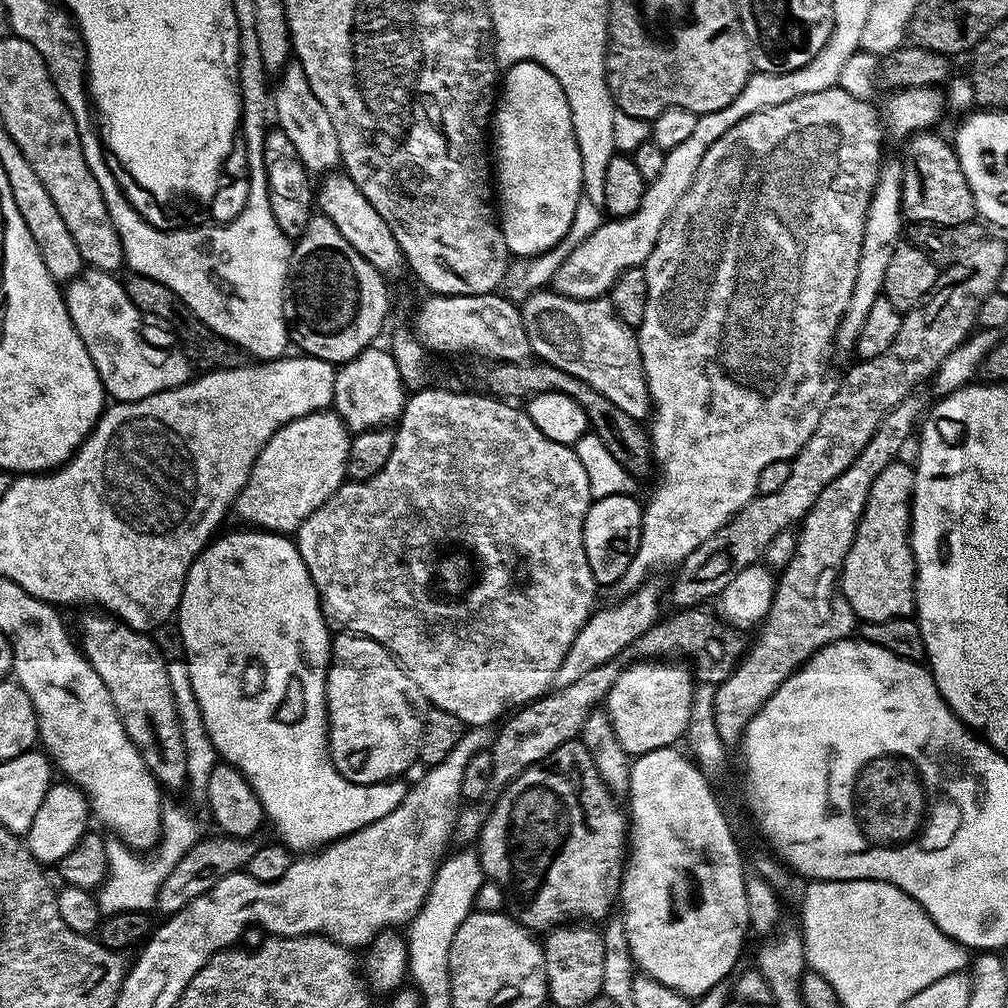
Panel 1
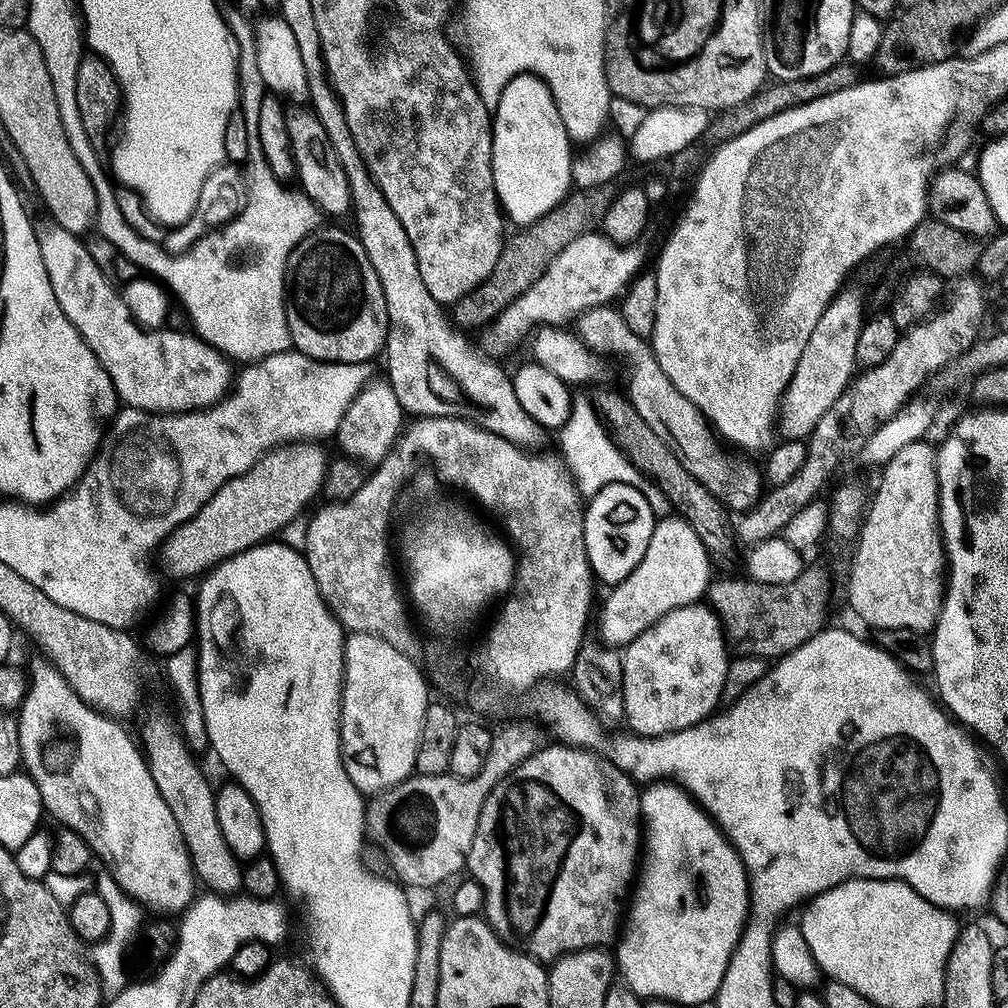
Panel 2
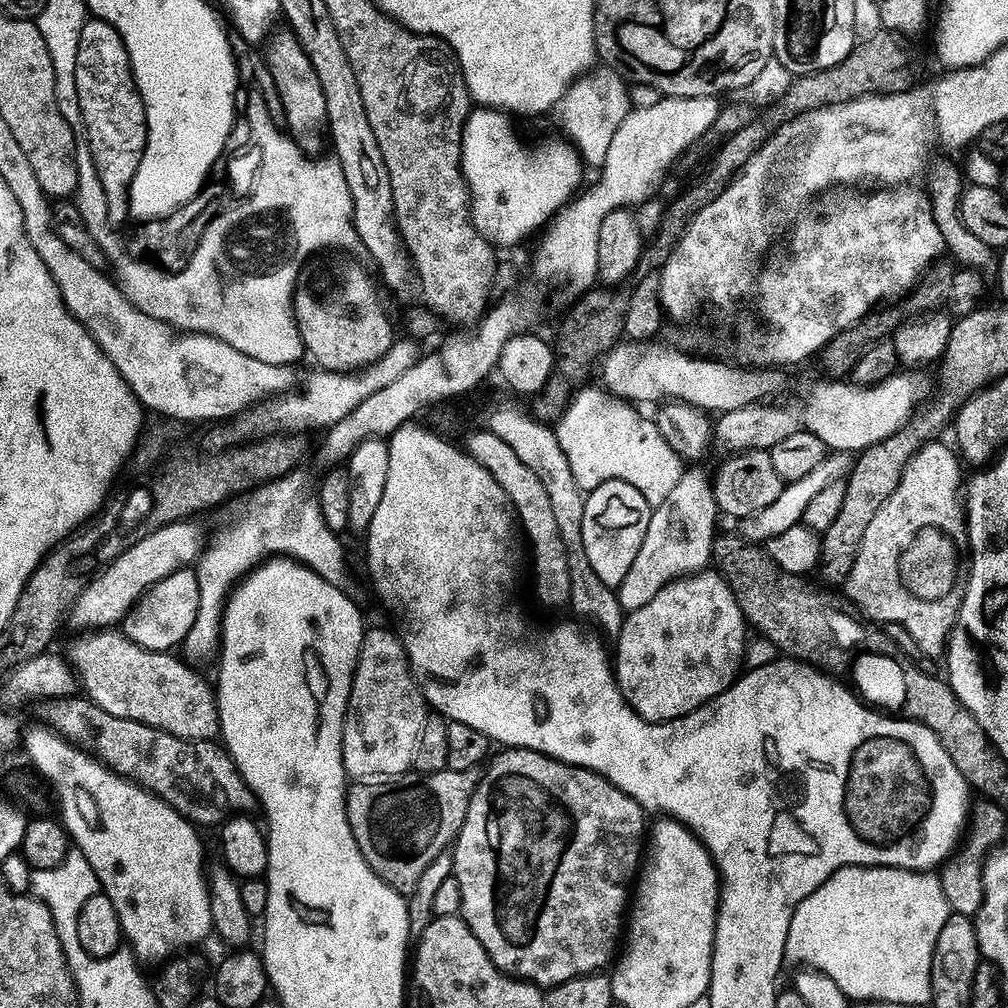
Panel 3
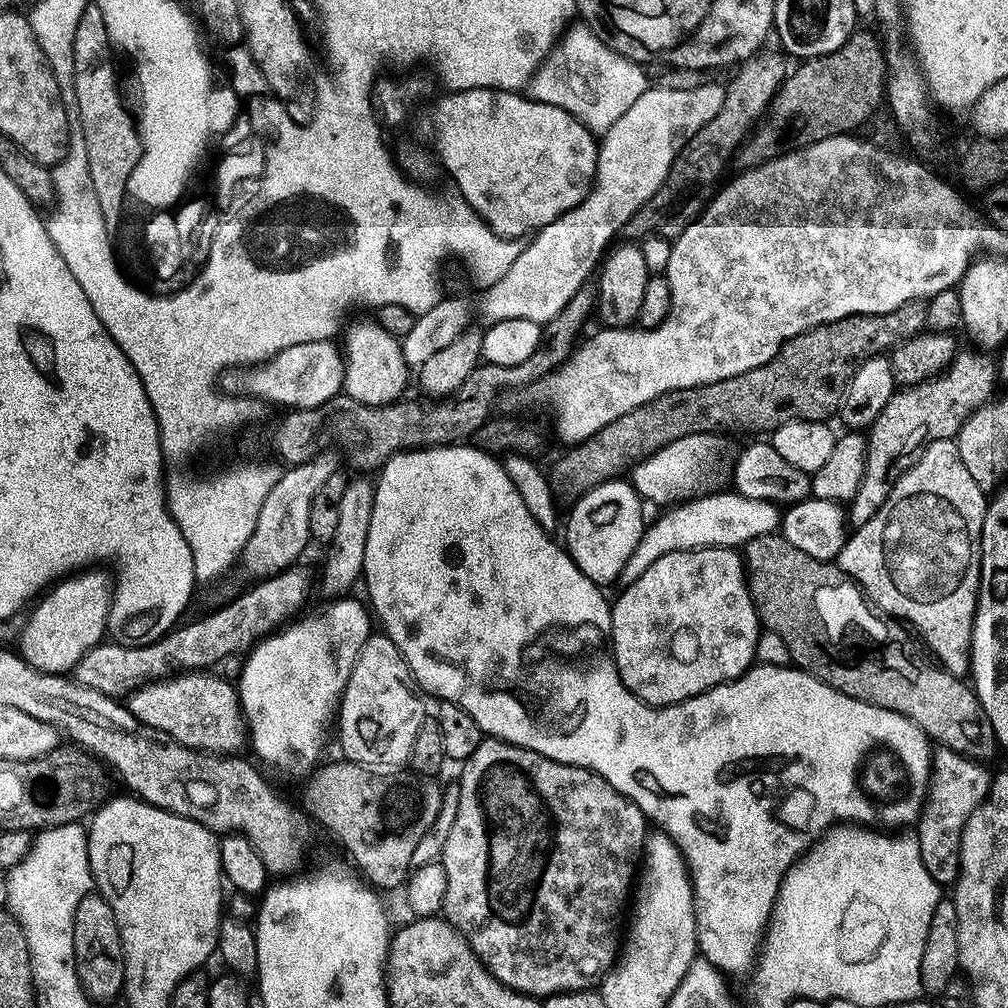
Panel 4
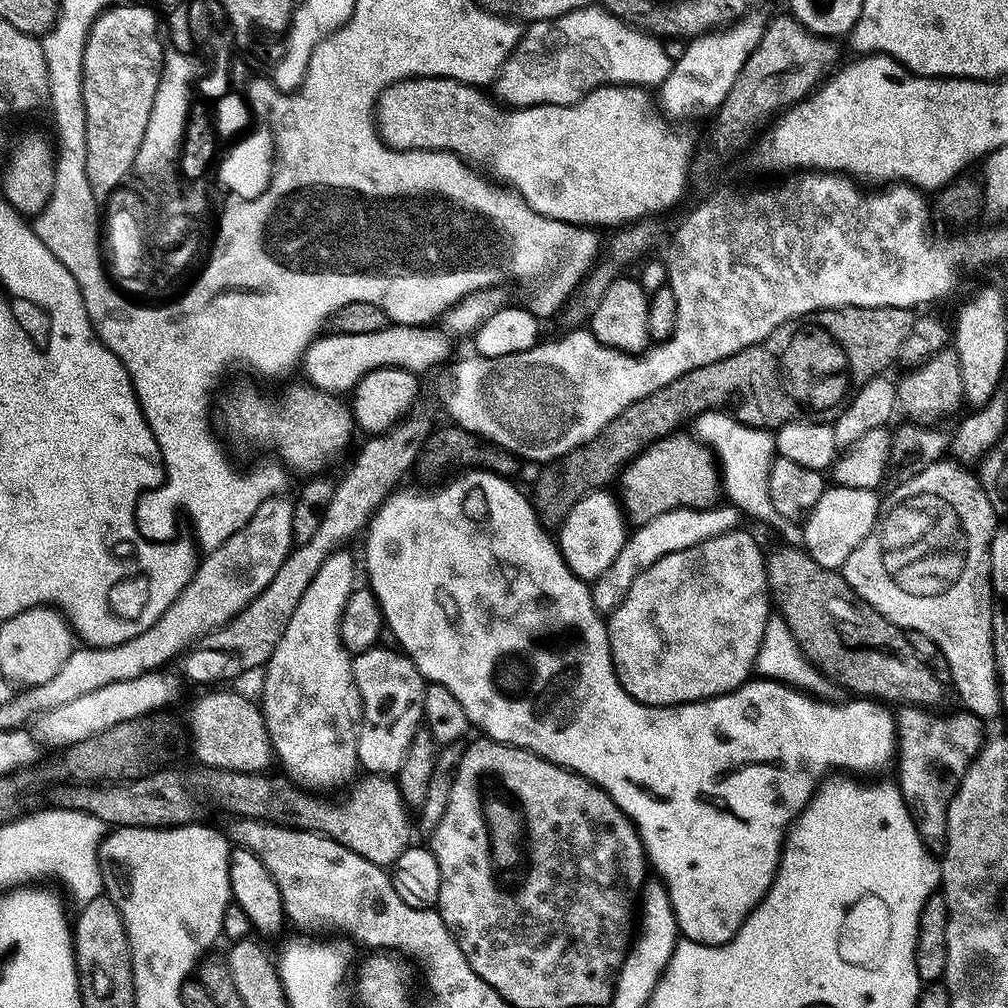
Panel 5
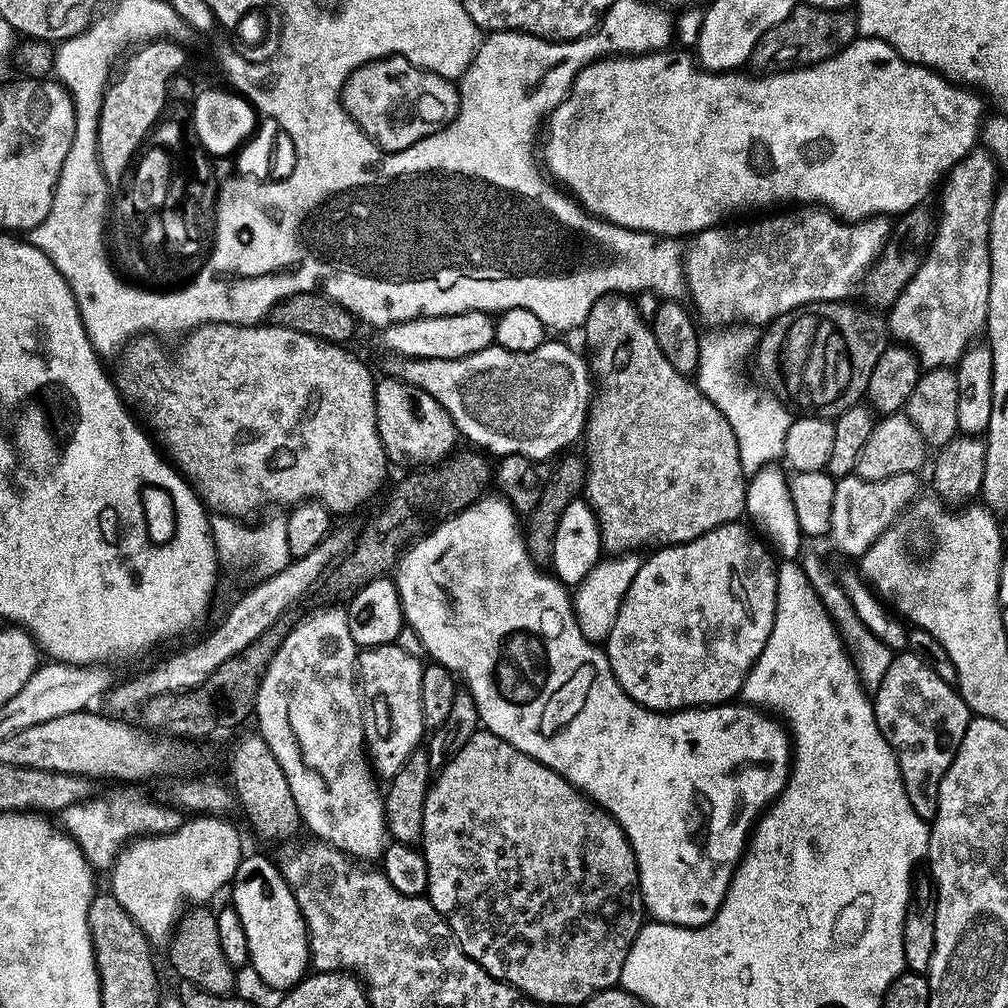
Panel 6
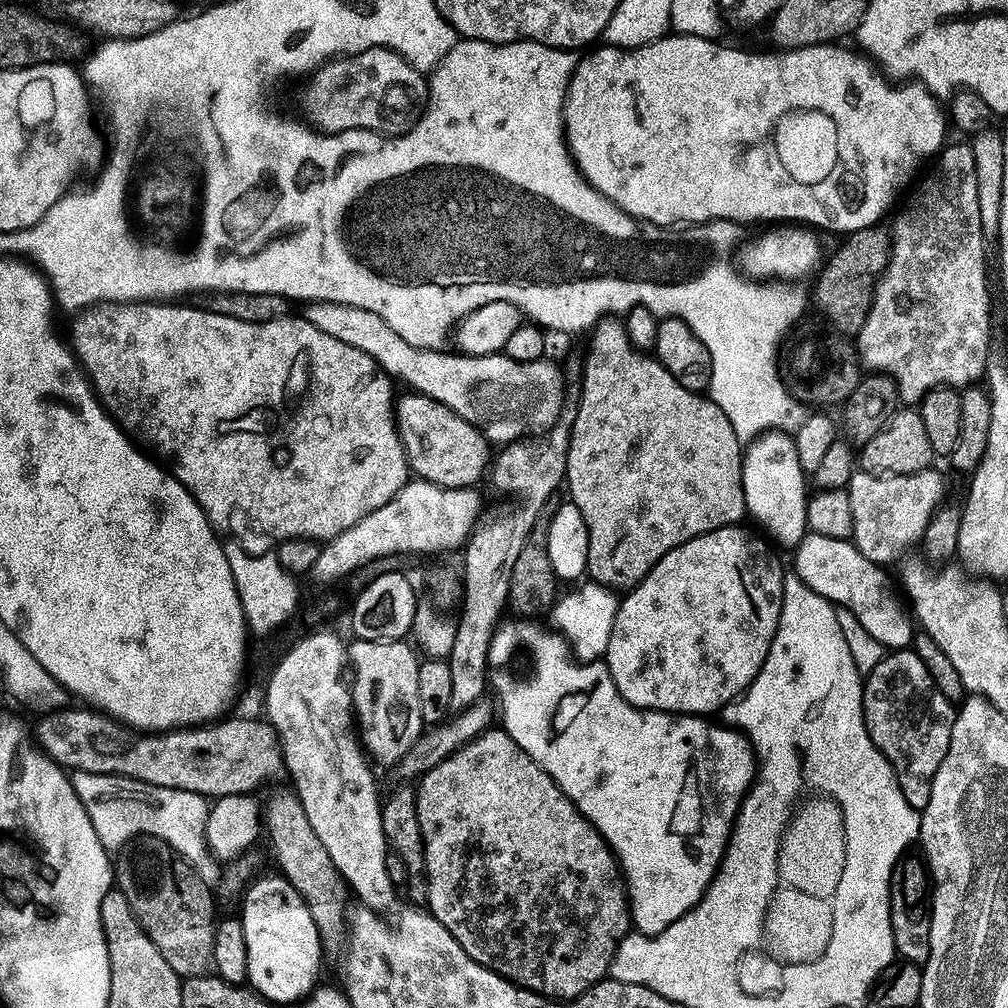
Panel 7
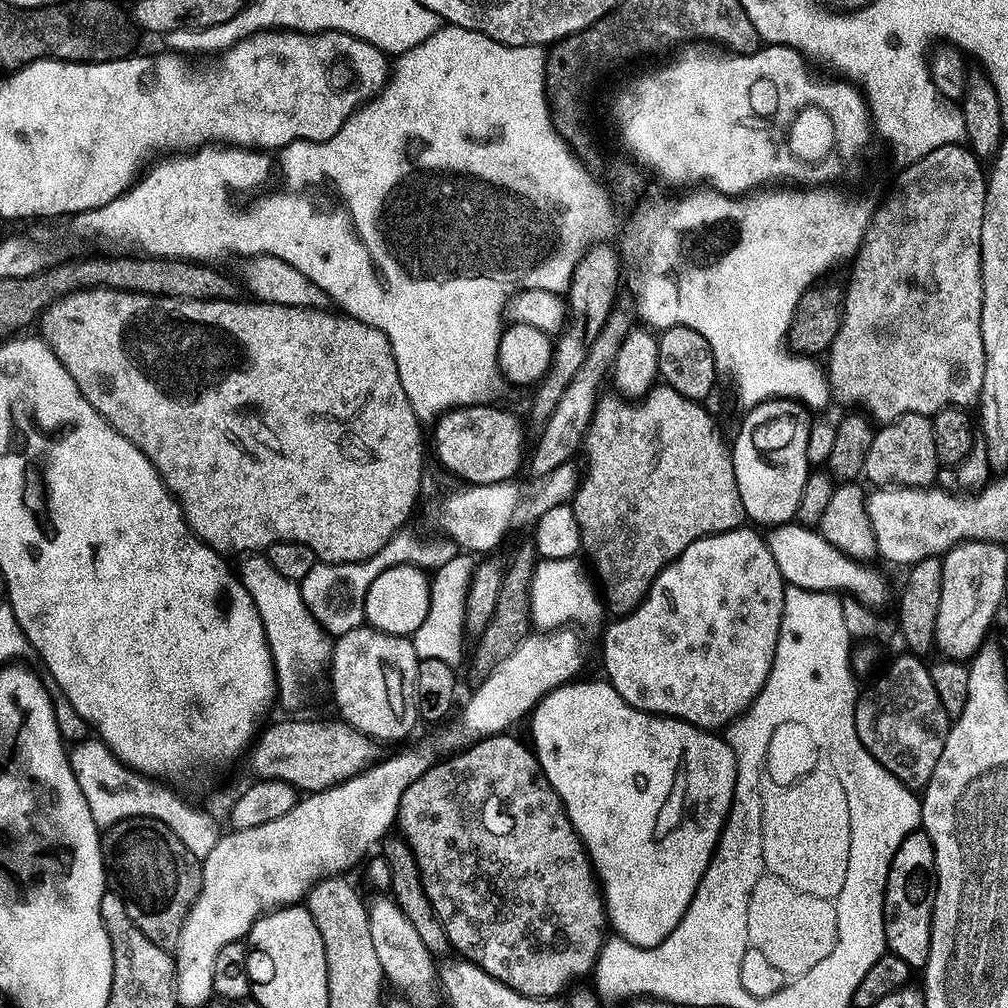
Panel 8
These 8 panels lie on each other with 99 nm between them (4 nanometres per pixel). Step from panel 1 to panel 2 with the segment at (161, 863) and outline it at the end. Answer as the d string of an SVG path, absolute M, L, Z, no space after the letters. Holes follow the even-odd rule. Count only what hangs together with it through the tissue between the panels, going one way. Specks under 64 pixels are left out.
M51 871L44 876L42 883L50 890L50 894L58 899L58 902L67 908L73 904L82 894L93 889L102 898L102 902L106 902L106 906L110 906L110 930L103 940L93 943L87 949L86 955L88 963L96 972L96 977L100 979L101 989L105 993L115 994L121 992L129 983L130 977L124 973L124 959L128 956L128 947L132 944L132 939L136 936L136 931L145 923L145 912L141 905L137 904L123 892L118 886L118 882L112 876L101 874L97 878L96 884L92 884L91 875L89 873L80 873L78 875L60 875ZM144 920L144 921L143 921ZM92 948L92 949L91 949Z

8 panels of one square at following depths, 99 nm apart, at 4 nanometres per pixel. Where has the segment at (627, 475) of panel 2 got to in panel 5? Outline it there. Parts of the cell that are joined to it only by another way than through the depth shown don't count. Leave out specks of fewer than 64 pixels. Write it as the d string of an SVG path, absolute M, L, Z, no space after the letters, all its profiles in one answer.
M719 409L704 411L702 415L696 417L692 427L694 427L692 430L696 439L711 448L715 454L721 472L721 487L725 497L729 497L727 499L731 505L745 517L748 515L772 528L787 547L804 548L803 525L774 510L773 500L769 498L769 470L777 453L775 435L769 429L748 427L733 419L729 413Z

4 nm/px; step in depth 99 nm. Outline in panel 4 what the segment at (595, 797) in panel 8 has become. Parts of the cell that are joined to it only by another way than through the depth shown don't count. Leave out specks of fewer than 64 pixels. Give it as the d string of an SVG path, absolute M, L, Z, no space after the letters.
M466 446L417 447L415 450L401 450L395 456L389 458L384 464L384 467L378 472L378 478L380 478L380 480L377 479L375 481L374 514L370 514L370 534L366 534L366 558L364 559L362 580L369 588L371 607L374 609L374 612L374 607L376 607L376 612L380 615L381 622L384 623L383 631L394 642L394 646L398 646L402 658L408 663L408 669L412 671L413 681L415 681L425 693L428 691L432 696L440 696L439 699L441 701L449 700L458 706L462 706L462 710L466 710L470 714L470 718L474 718L474 722L478 722L480 729L489 737L504 740L508 744L517 744L523 748L529 748L538 754L542 754L546 758L557 760L563 764L573 764L579 768L588 768L592 772L598 773L602 778L606 778L606 782L610 782L610 786L614 786L614 790L618 790L623 796L634 801L634 803L642 809L645 817L647 817L659 831L665 832L670 839L676 843L681 854L684 855L684 863L688 865L688 874L692 877L692 893L696 895L696 940L699 955L703 957L703 959L709 960L713 966L725 974L744 972L747 968L749 971L758 959L764 933L768 930L768 921L772 918L772 907L776 905L776 895L780 889L780 883L784 881L784 875L792 869L792 865L795 864L829 828L839 825L841 822L847 822L873 830L900 830L903 829L900 828L903 824L915 825L917 821L919 821L920 814L924 811L924 802L930 787L930 761L932 759L933 749L930 747L928 737L924 735L923 730L921 730L917 724L910 722L902 714L891 712L885 708L876 708L872 704L850 698L846 694L842 694L838 690L826 686L821 680L814 678L809 672L804 672L801 668L795 666L785 666L783 664L757 663L736 680L727 680L725 684L714 686L694 698L683 700L677 704L668 704L664 708L643 704L620 680L620 675L616 669L616 661L609 655L610 637L612 635L612 609L610 607L609 597L606 598L600 593L603 592L601 585L596 584L590 578L586 578L586 574L580 572L580 567L575 564L567 551L565 551L561 545L559 548L559 546L548 537L551 535L538 523L534 518L534 514L530 514L530 510L526 510L526 502L522 502L522 494L518 494L514 482L510 482L510 478L506 474L503 463L501 463L495 455L489 454L480 446L469 446L470 448L462 447Z

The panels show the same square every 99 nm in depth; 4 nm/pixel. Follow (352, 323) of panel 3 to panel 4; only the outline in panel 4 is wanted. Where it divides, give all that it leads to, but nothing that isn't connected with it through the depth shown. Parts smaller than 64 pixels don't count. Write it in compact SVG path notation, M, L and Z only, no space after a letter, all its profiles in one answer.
M375 319L356 320L342 332L342 355L344 358L343 391L350 398L365 403L367 407L383 407L392 404L405 395L410 366L404 357L404 345L392 336Z

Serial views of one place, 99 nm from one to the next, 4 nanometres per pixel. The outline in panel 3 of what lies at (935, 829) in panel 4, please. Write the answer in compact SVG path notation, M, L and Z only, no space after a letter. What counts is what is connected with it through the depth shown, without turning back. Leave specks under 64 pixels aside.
M980 798L977 804L975 801L962 843L944 861L938 872L940 885L946 894L948 907L952 912L975 917L976 912L982 906L984 901L984 857L1000 843L1005 835L1004 820L1006 820L1006 813L993 800Z

